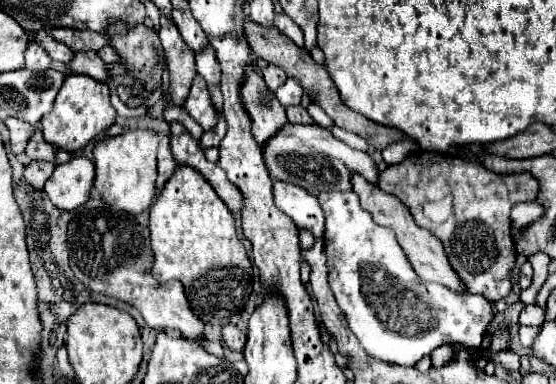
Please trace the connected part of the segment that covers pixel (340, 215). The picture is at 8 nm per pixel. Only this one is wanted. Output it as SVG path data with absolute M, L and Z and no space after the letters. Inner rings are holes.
M321 192L317 200L325 214L323 240L329 266L329 284L337 304L347 316L349 328L359 338L367 354L389 364L415 366L423 356L431 354L435 348L449 342L465 344L471 348L481 346L483 334L493 318L487 298L471 292L457 294L449 288L443 288L443 284L421 282L415 276L411 264L407 264L407 258L403 256L403 250L399 248L393 232L373 222L371 214L367 214L367 210L361 208L359 196L355 196L355 192Z

